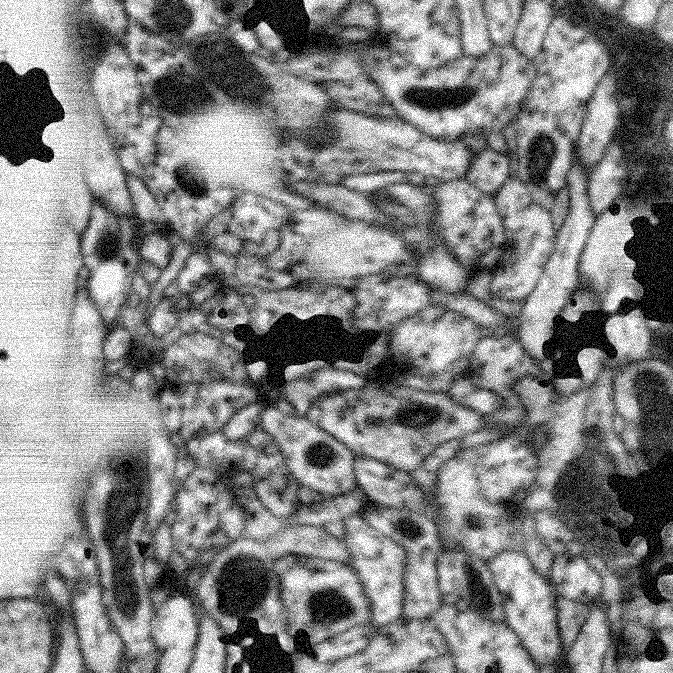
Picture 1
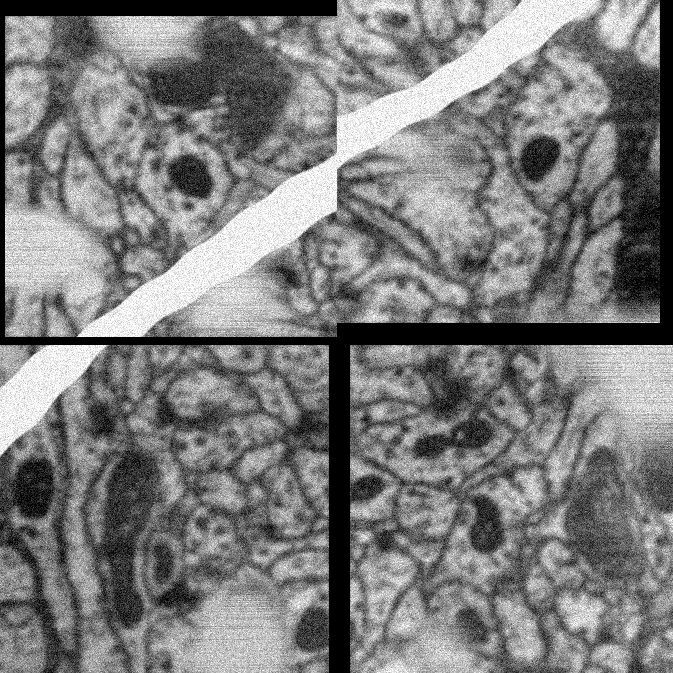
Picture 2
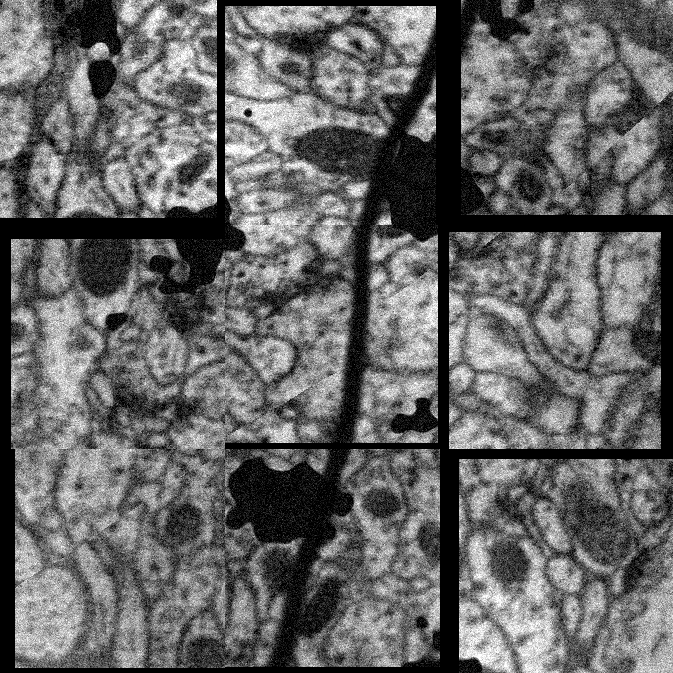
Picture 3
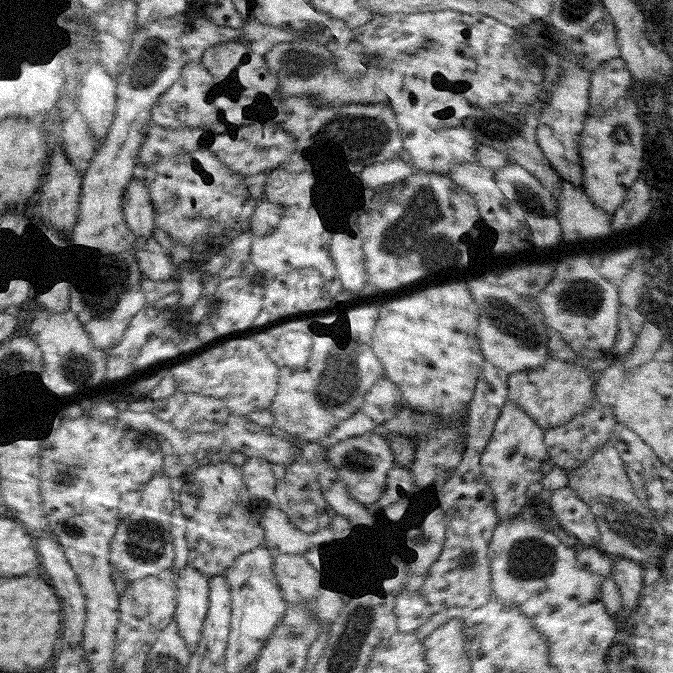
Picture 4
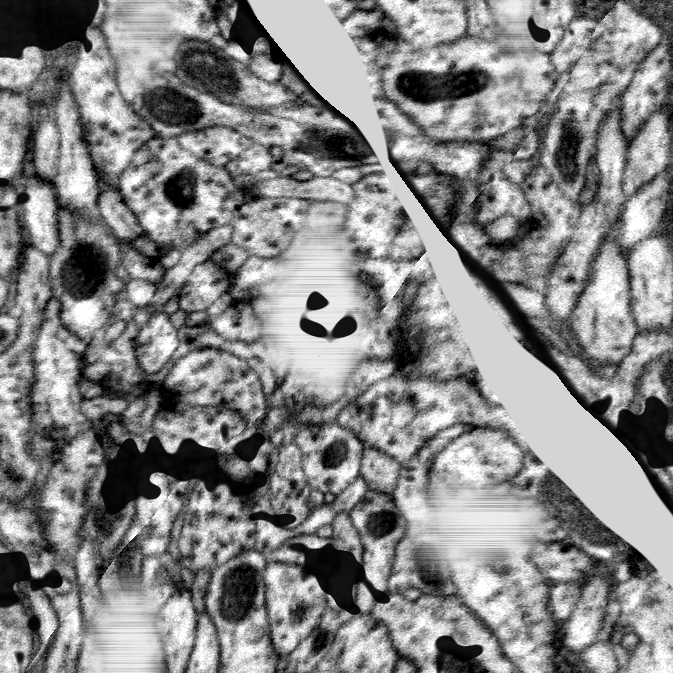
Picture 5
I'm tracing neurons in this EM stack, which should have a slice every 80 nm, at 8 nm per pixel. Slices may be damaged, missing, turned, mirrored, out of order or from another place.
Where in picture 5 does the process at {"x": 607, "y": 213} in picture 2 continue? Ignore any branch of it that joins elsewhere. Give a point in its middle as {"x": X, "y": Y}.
{"x": 649, "y": 152}

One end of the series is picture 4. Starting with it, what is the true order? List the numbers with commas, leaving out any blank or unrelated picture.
4, 3, 5, 1, 2

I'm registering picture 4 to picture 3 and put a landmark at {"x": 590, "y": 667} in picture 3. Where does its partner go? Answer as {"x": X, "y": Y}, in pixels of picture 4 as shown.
{"x": 626, "y": 655}

